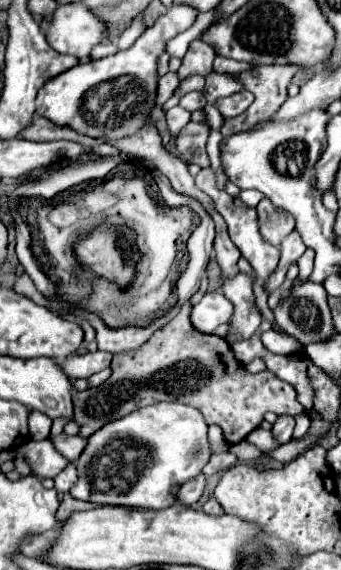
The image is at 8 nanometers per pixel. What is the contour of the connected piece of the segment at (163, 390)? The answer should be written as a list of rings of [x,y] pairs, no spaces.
[[[187,302],[181,306],[181,312],[163,328],[153,332],[151,340],[137,348],[137,352],[121,352],[113,356],[111,362],[113,374],[109,382],[105,382],[105,386],[73,394],[75,406],[73,420],[79,424],[79,436],[87,438],[103,424],[123,418],[133,410],[141,408],[141,388],[143,406],[161,400],[189,404],[203,414],[207,424],[219,424],[229,444],[241,442],[251,430],[255,430],[261,424],[263,414],[267,410],[277,412],[279,416],[281,414],[297,416],[305,412],[305,406],[297,400],[295,388],[291,384],[273,376],[273,372],[269,370],[263,370],[259,374],[247,374],[243,366],[235,360],[231,346],[219,336],[197,332],[189,320],[189,314],[191,304]]]

